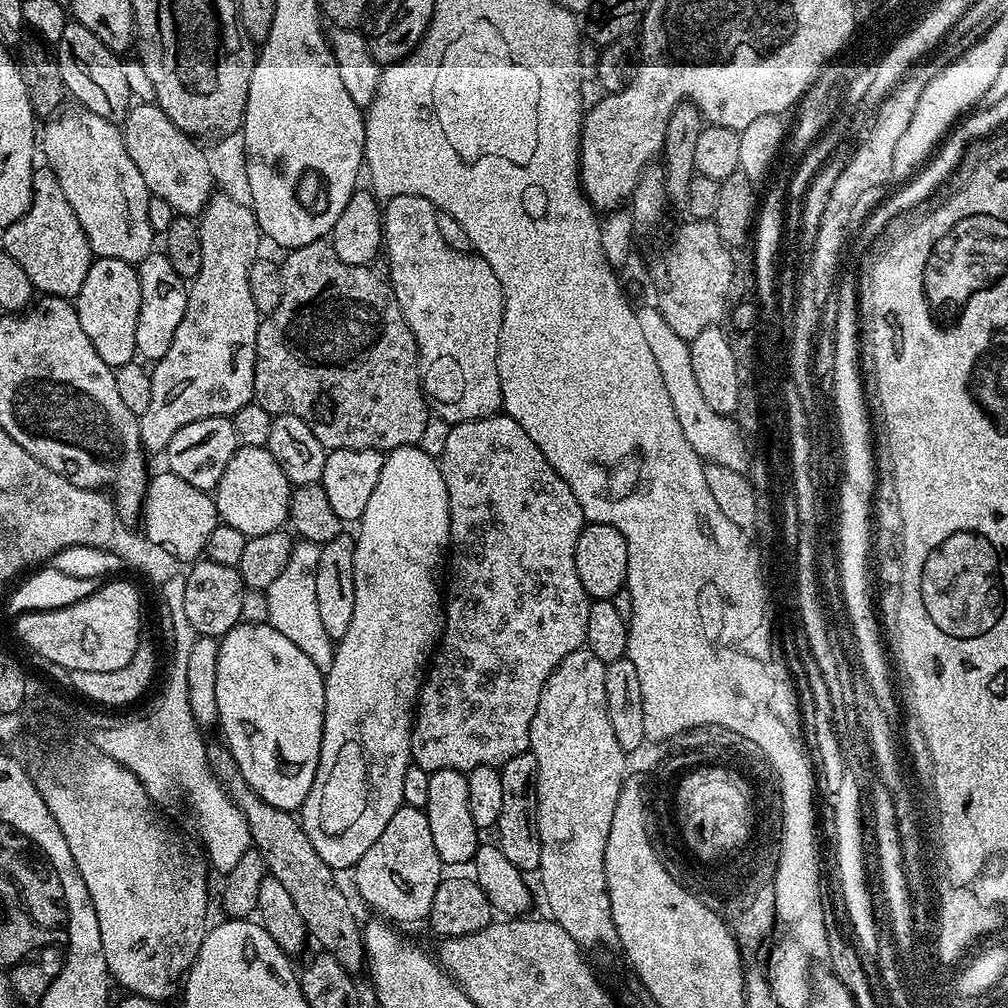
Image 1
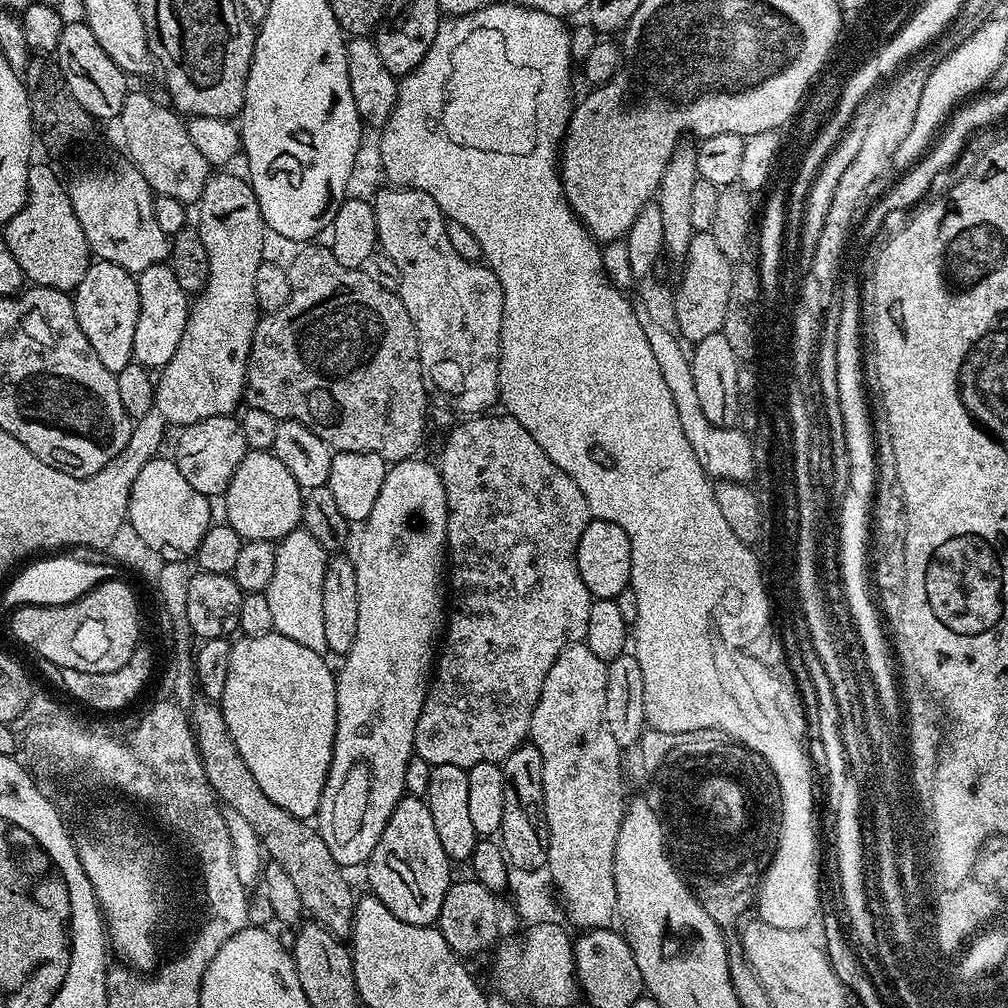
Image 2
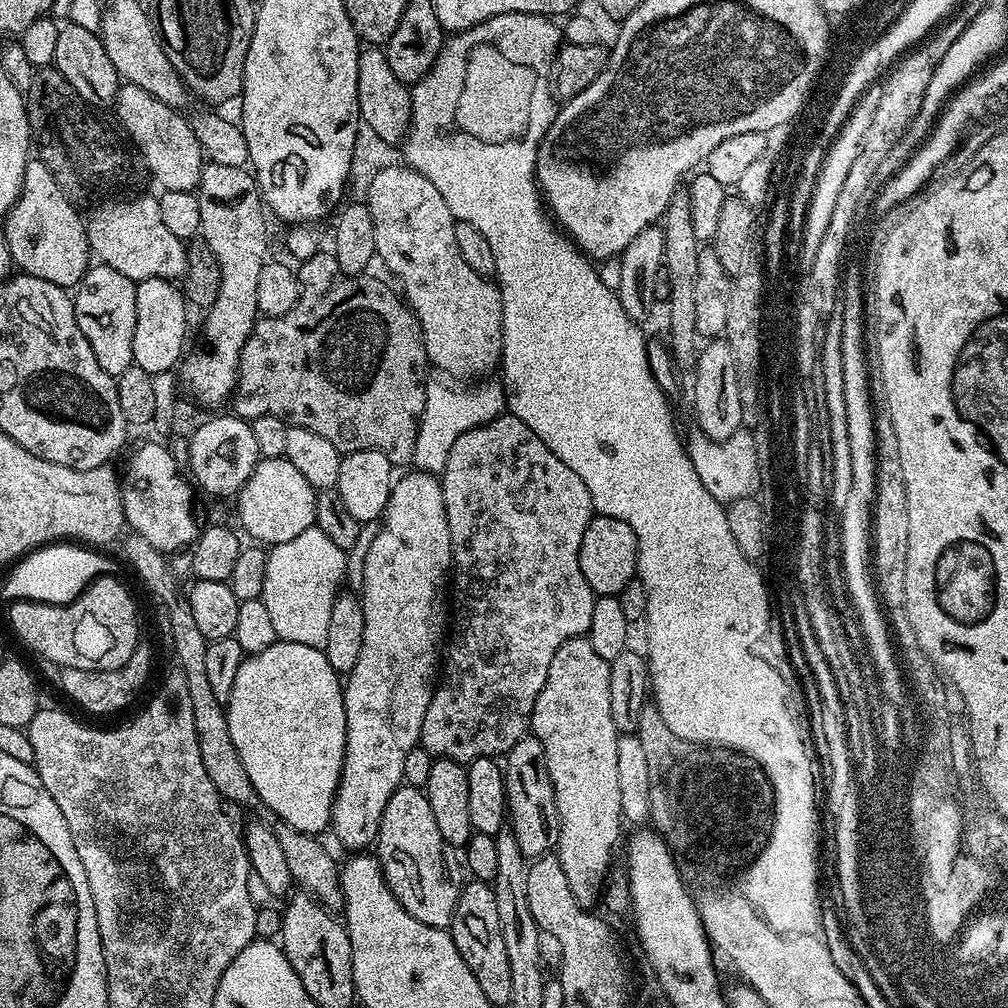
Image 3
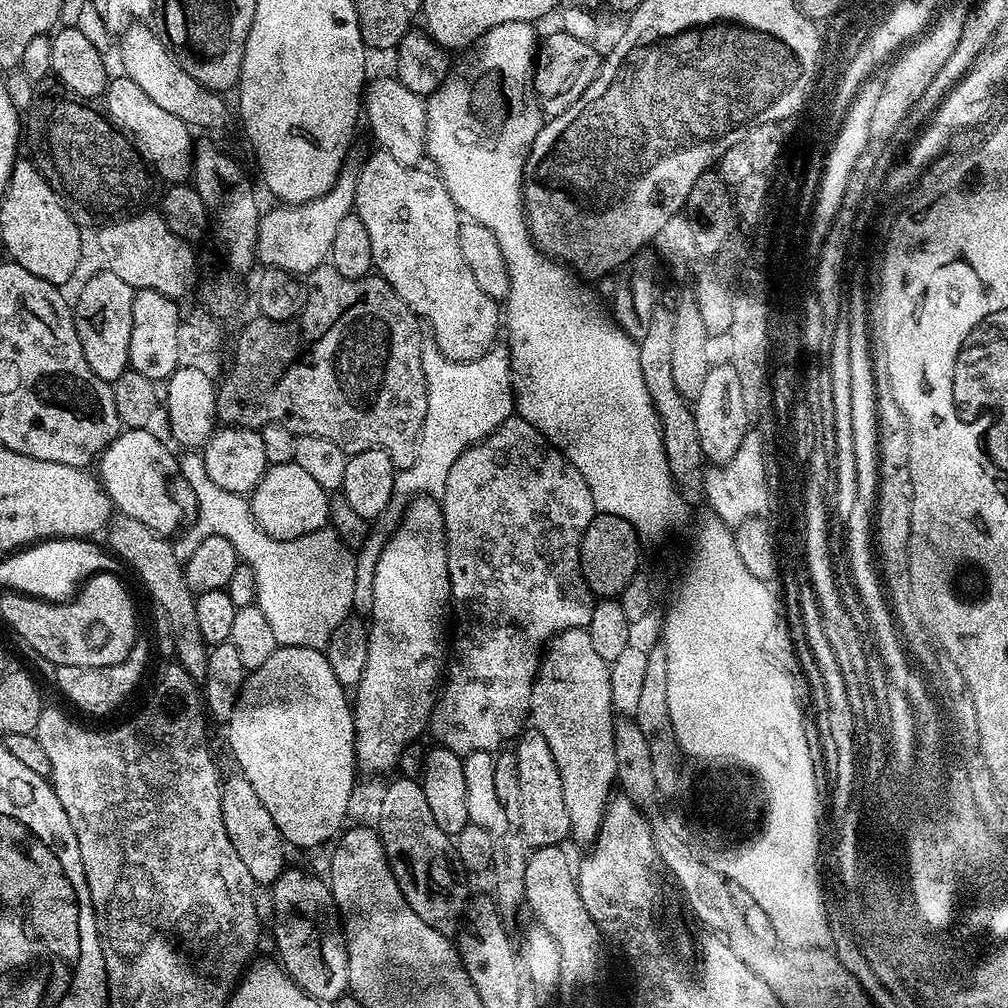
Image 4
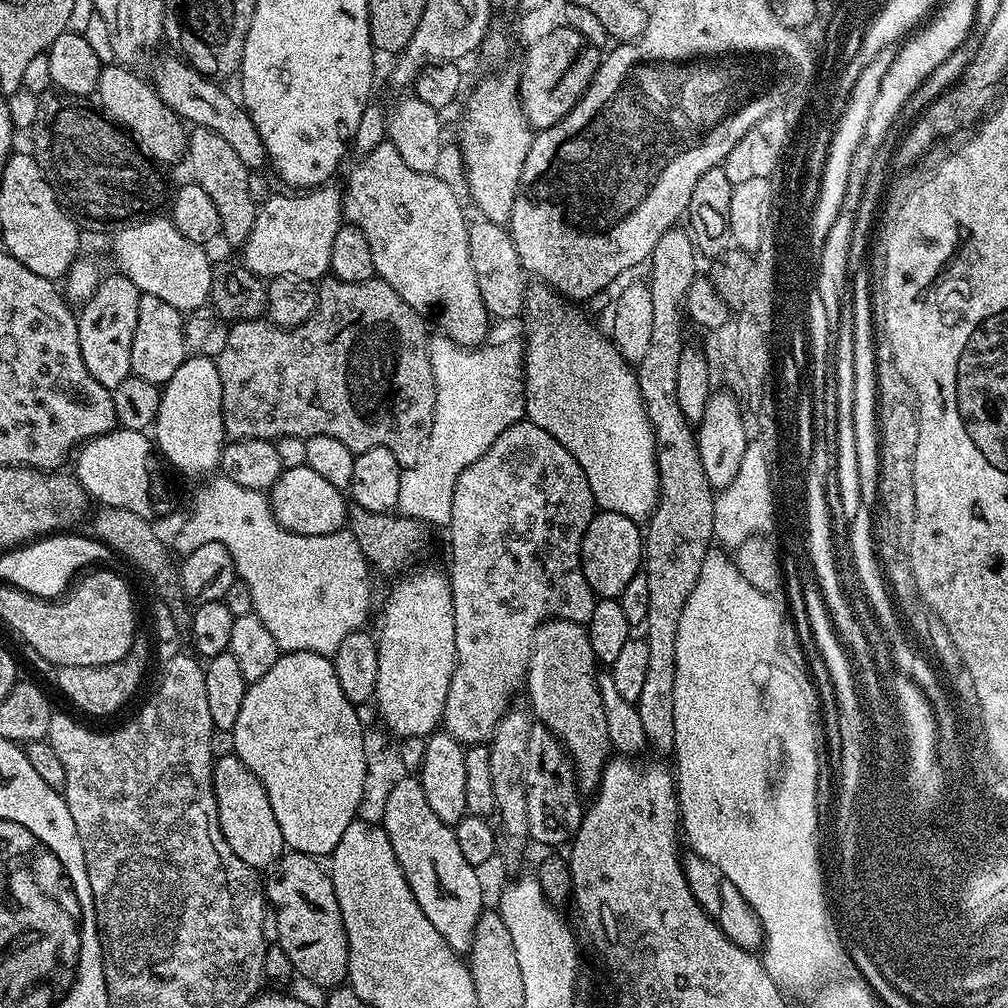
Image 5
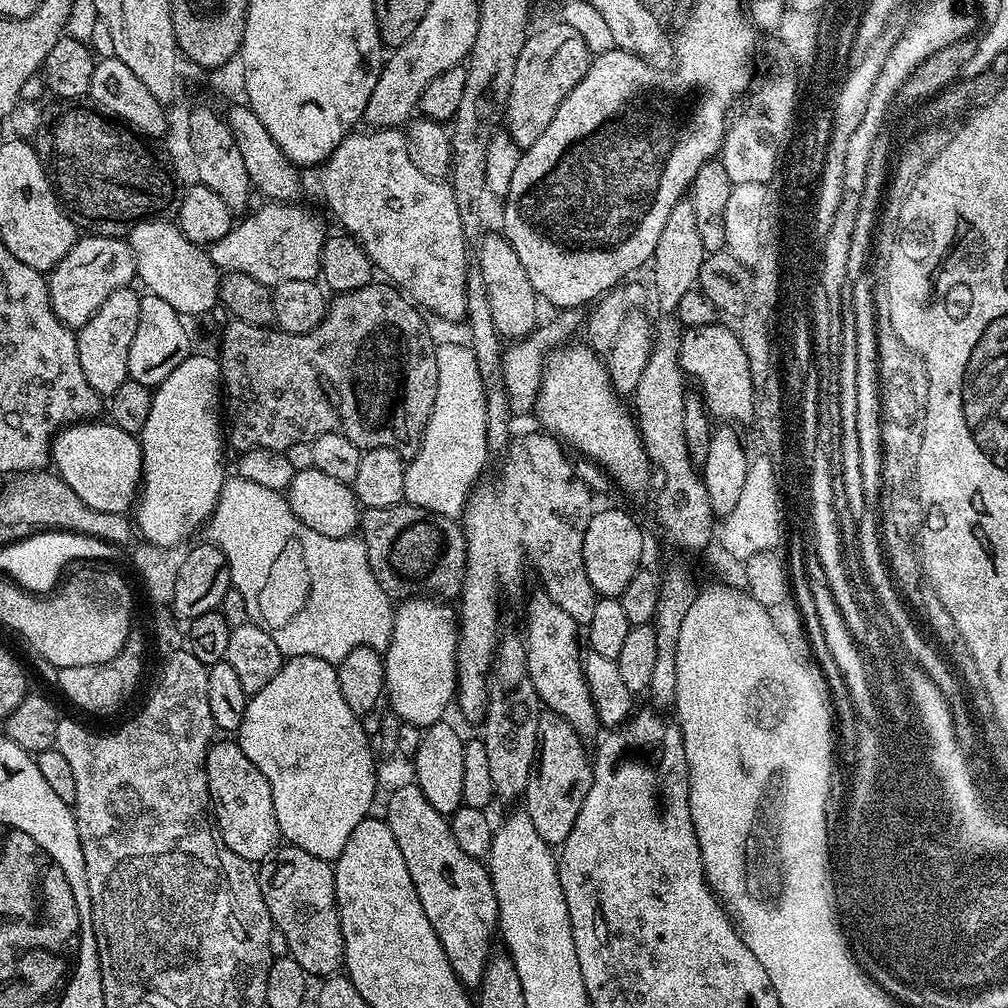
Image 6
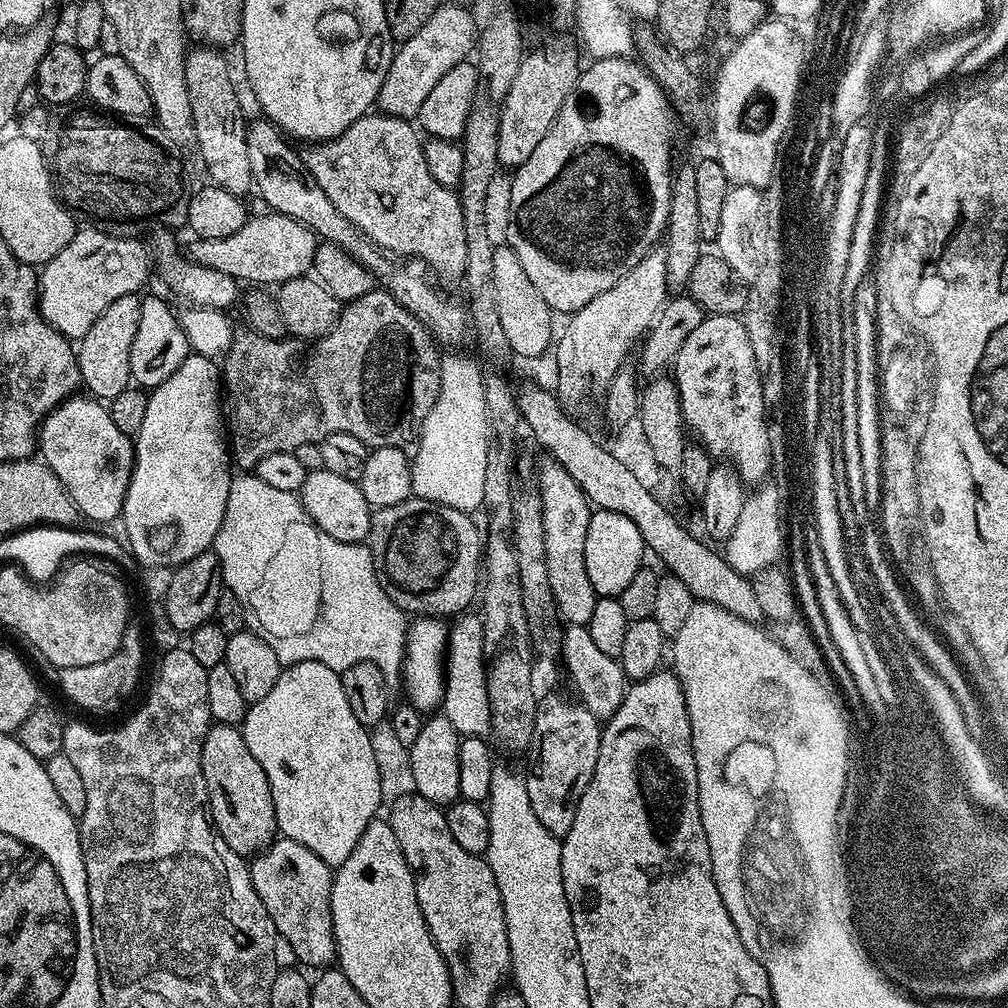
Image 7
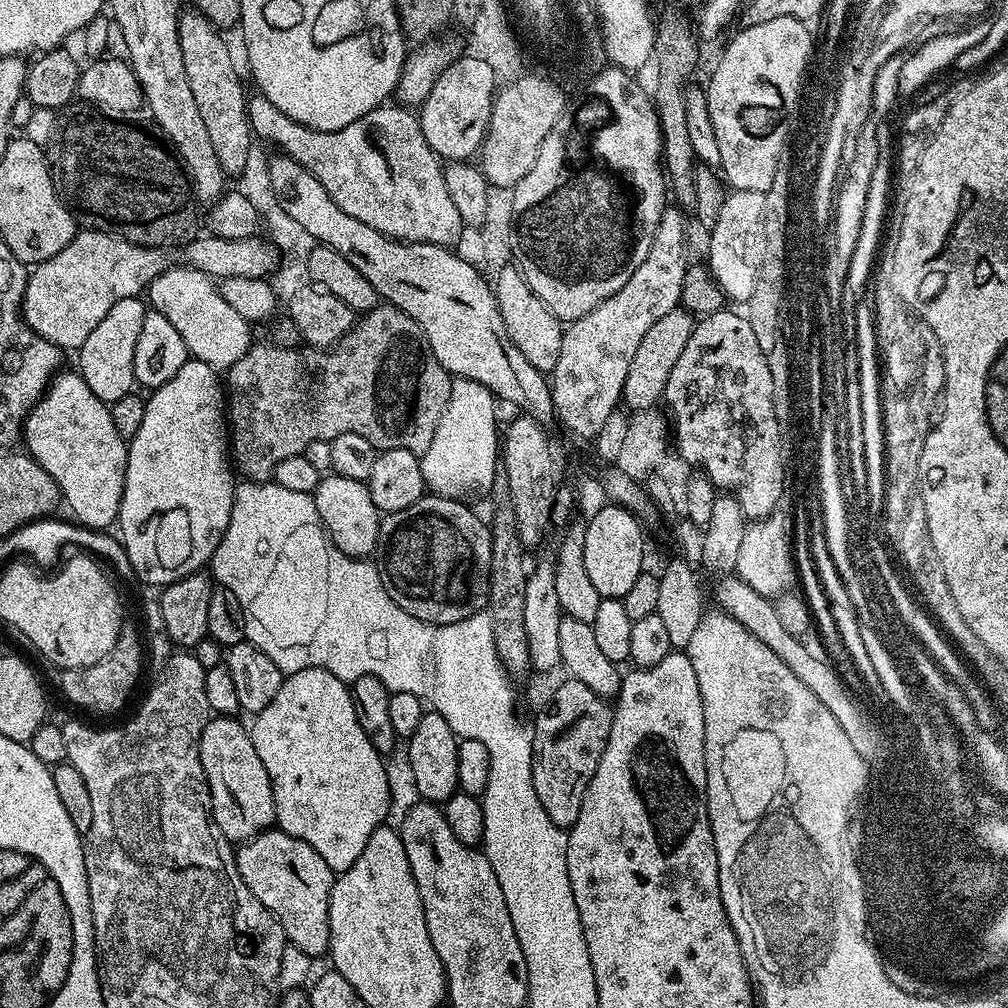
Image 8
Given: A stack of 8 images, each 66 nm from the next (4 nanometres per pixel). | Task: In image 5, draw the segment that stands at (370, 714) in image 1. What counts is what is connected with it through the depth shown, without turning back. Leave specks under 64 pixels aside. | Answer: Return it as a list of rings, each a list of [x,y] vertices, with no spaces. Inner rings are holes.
[[[436,568],[411,572],[395,581],[397,584],[384,604],[376,641],[378,682],[374,705],[396,738],[427,738],[441,727],[446,694],[456,665],[454,602],[452,582],[445,573],[443,576]]]

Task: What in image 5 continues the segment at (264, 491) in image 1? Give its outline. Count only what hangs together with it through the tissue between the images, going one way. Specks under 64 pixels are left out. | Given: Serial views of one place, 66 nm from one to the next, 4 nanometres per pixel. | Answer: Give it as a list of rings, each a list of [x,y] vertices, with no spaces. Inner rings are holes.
[[[307,464],[286,468],[281,472],[278,482],[274,482],[270,490],[270,503],[276,521],[294,534],[307,536],[334,534],[345,527],[348,519],[349,501],[345,493],[330,486],[326,478],[310,470]]]

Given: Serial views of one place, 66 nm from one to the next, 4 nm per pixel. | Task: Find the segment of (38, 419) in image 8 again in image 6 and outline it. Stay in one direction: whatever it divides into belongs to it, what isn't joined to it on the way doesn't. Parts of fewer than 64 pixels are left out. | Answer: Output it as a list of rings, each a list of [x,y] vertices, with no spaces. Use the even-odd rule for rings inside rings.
[[[81,422],[60,429],[52,440],[54,472],[70,486],[77,498],[94,510],[127,513],[142,484],[144,459],[135,435],[110,422]]]

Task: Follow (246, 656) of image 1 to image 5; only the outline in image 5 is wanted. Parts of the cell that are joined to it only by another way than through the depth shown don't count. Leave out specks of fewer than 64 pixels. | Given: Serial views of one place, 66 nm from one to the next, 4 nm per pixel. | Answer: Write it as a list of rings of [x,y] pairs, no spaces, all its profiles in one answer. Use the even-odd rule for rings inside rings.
[[[313,652],[283,653],[274,662],[274,666],[270,666],[270,670],[266,670],[266,674],[262,674],[262,678],[249,683],[246,698],[242,698],[242,710],[238,714],[238,722],[234,722],[230,733],[231,751],[242,762],[246,762],[246,766],[250,766],[250,770],[254,770],[258,782],[262,782],[262,786],[266,790],[266,798],[270,798],[270,807],[274,809],[274,818],[278,818],[278,827],[282,830],[284,843],[291,851],[317,858],[331,857],[334,846],[338,846],[342,833],[346,831],[346,826],[350,826],[350,822],[357,819],[368,773],[370,752],[364,749],[364,728],[360,725],[360,716],[356,712],[359,712],[357,705],[348,701],[346,694],[342,694],[342,686],[338,686],[338,674],[334,670],[331,659]]]

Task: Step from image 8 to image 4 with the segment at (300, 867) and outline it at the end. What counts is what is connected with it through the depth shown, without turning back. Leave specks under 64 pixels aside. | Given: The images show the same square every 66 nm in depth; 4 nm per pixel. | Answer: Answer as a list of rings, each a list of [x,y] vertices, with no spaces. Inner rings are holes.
[[[285,867],[283,874],[270,885],[274,900],[274,916],[270,923],[270,931],[276,936],[277,948],[275,955],[288,977],[306,993],[309,1000],[321,1005],[331,1005],[348,992],[350,966],[348,965],[348,941],[344,938],[344,925],[332,898],[331,887],[324,884],[316,876],[303,872],[300,868]]]

